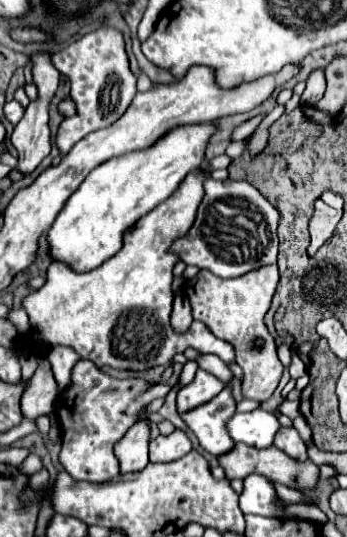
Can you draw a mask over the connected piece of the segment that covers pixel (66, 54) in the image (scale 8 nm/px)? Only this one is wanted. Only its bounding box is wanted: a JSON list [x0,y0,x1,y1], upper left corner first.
[41,27,135,155]

